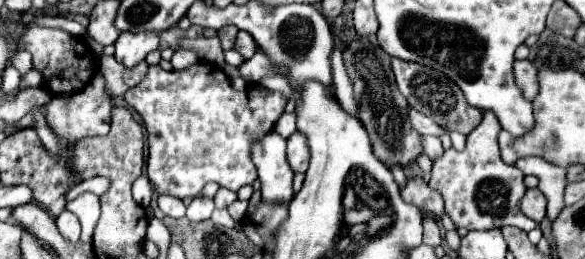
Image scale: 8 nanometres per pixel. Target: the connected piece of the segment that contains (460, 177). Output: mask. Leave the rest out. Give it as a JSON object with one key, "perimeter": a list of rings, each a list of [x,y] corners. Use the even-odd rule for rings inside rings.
{"perimeter":[[[484,111],[482,115],[484,119],[468,135],[464,151],[448,149],[434,159],[430,185],[440,189],[446,211],[452,217],[456,229],[494,229],[514,225],[524,231],[532,231],[538,227],[538,223],[520,211],[520,199],[526,193],[524,173],[516,165],[506,165],[500,159],[498,133],[502,129],[496,121],[496,115],[492,111]]]}

